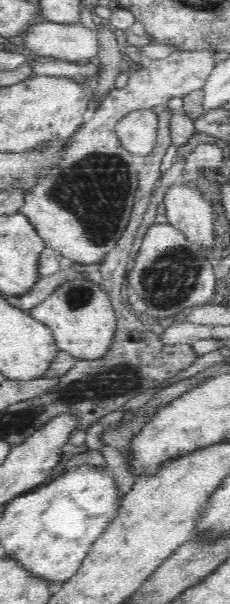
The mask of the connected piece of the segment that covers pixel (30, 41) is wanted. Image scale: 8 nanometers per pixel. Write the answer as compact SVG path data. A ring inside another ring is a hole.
M34 22L22 34L25 47L39 59L44 56L82 62L96 61L98 33L79 23Z

